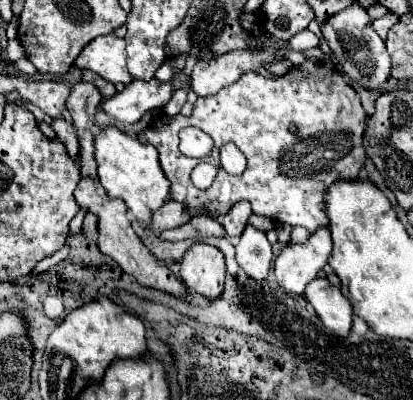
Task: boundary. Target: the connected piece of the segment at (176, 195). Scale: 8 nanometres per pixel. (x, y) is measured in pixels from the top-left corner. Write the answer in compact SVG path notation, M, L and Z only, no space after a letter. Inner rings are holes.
M321 49L305 51L305 55L307 63L293 67L283 77L277 77L277 81L249 71L231 87L223 87L217 95L199 97L191 117L163 117L137 137L141 143L147 141L159 151L161 169L171 181L169 197L183 203L189 215L209 215L215 219L227 215L237 201L245 199L251 203L253 213L291 227L305 227L309 233L329 225L323 211L323 191L333 181L357 179L365 163L361 137L367 115L357 93ZM289 123L299 127L297 135L287 131ZM183 127L199 127L211 135L215 141L213 153L203 159L183 157L179 151L179 131ZM229 141L233 141L247 159L247 169L241 175L229 175L219 163L219 149ZM199 161L217 167L213 185L203 191L191 183L191 171Z

